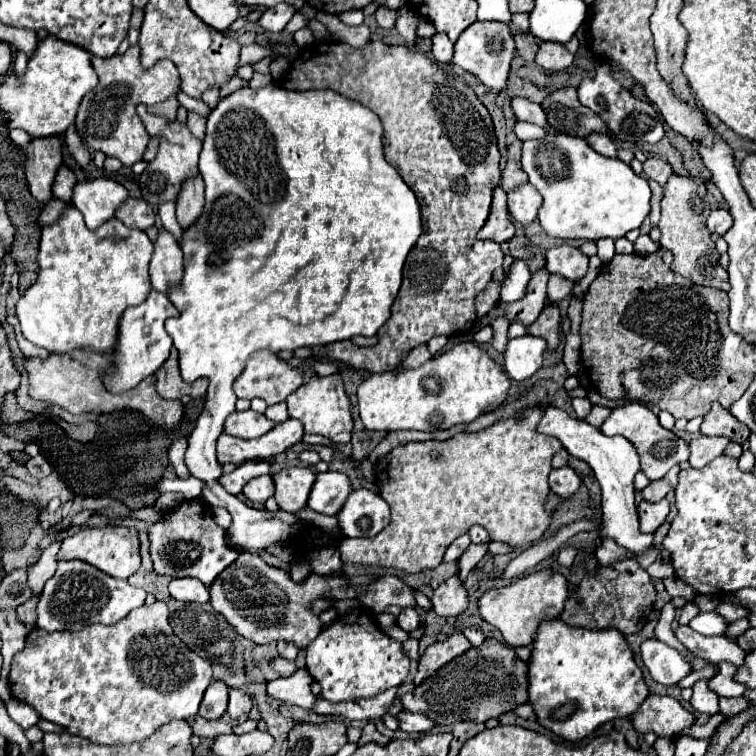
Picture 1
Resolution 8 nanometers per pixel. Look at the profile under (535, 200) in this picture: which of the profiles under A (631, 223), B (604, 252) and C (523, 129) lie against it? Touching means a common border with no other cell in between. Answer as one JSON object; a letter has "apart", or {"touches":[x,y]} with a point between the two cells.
{"A":{"touches":[539,194]},"B":"apart","C":"apart"}

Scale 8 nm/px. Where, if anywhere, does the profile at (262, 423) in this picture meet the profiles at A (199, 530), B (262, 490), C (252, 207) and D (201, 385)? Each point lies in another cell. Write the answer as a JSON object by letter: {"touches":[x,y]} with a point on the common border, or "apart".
{"A":"apart","B":"apart","C":{"touches":[225,419]},"D":"apart"}

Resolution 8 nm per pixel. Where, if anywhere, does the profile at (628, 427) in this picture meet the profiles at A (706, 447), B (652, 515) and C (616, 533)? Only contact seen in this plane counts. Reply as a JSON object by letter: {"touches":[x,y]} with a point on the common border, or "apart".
{"A":{"touches":[689,452]},"B":"apart","C":{"touches":[627,440]}}

